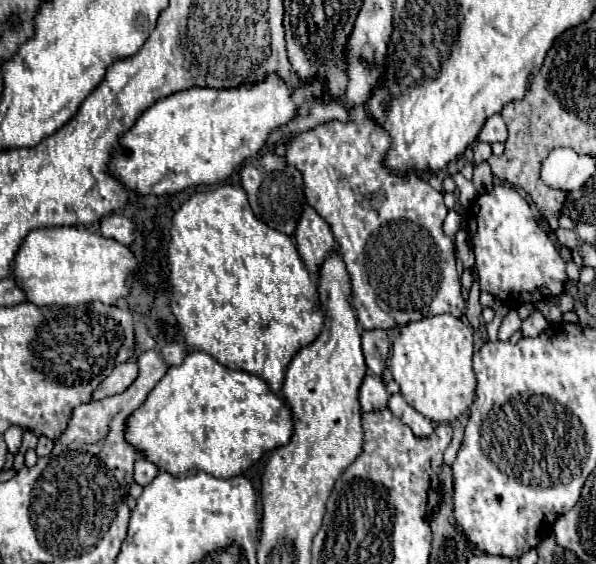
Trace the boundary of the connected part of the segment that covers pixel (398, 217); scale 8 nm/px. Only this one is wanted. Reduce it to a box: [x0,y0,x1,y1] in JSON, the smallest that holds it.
[286,106,464,330]

